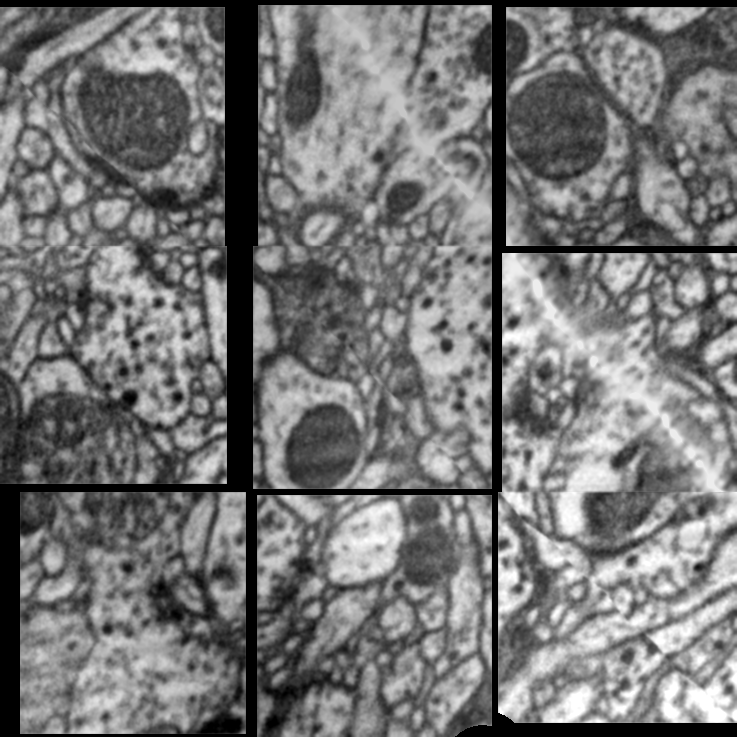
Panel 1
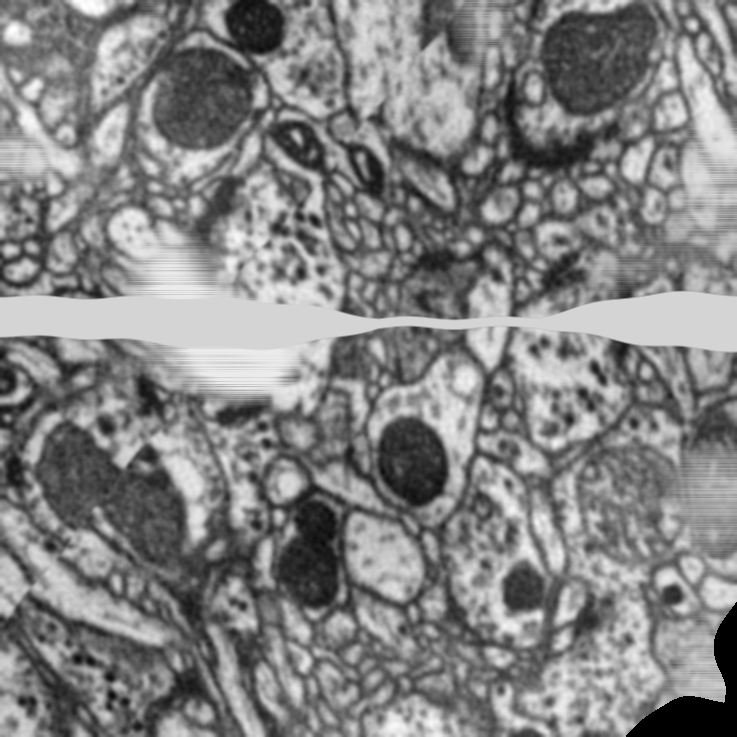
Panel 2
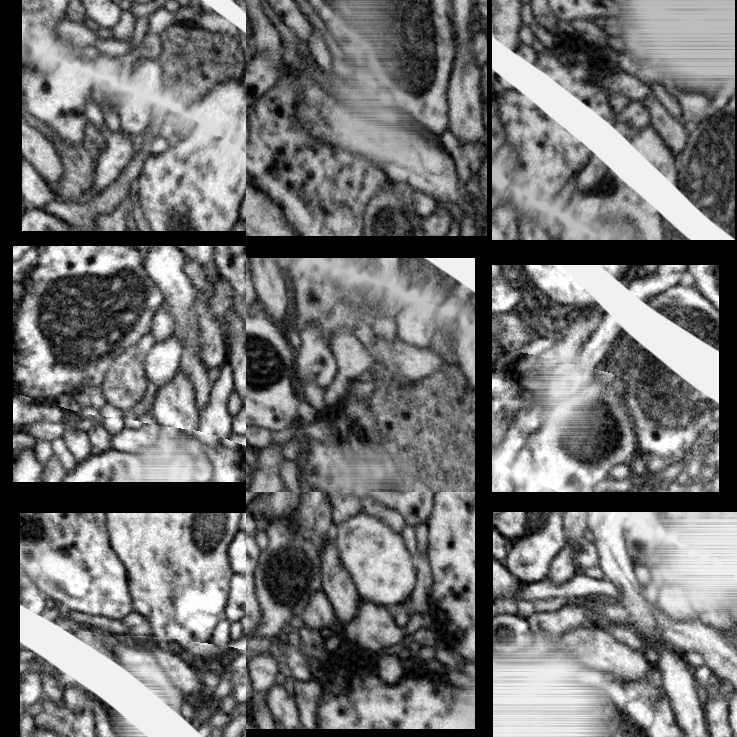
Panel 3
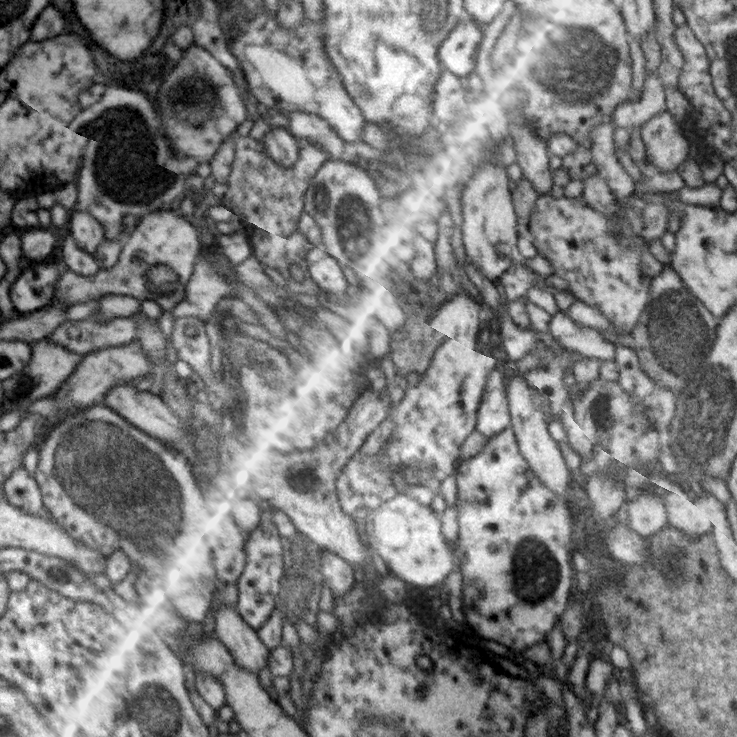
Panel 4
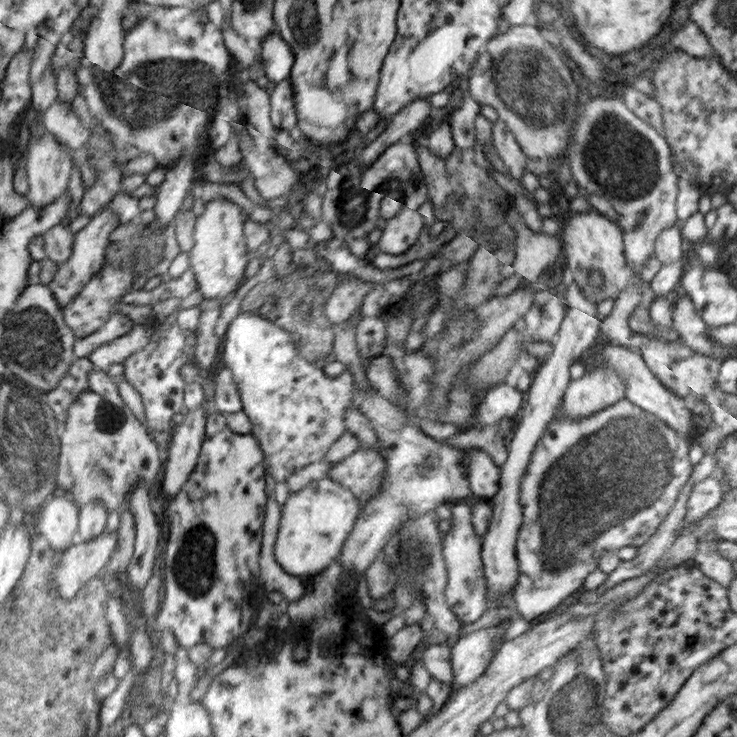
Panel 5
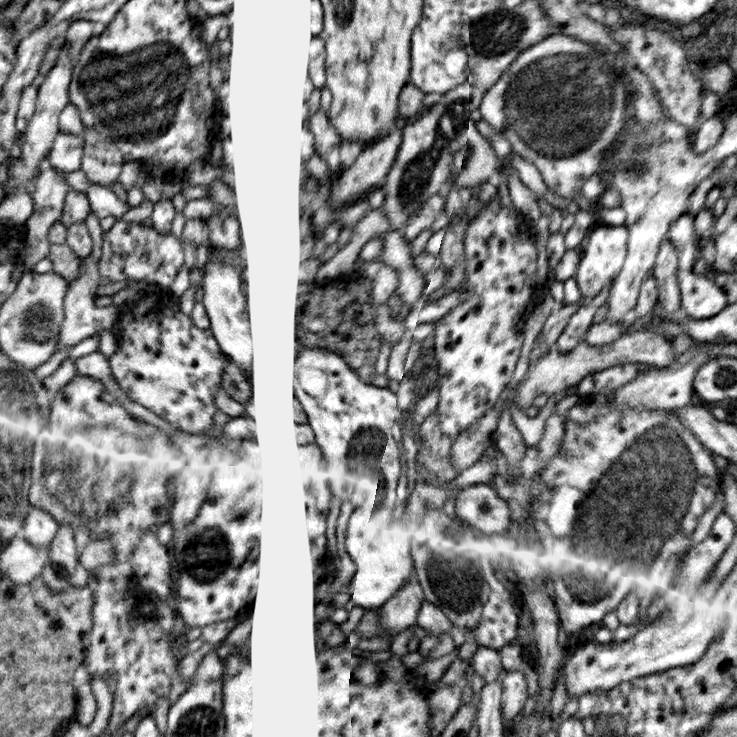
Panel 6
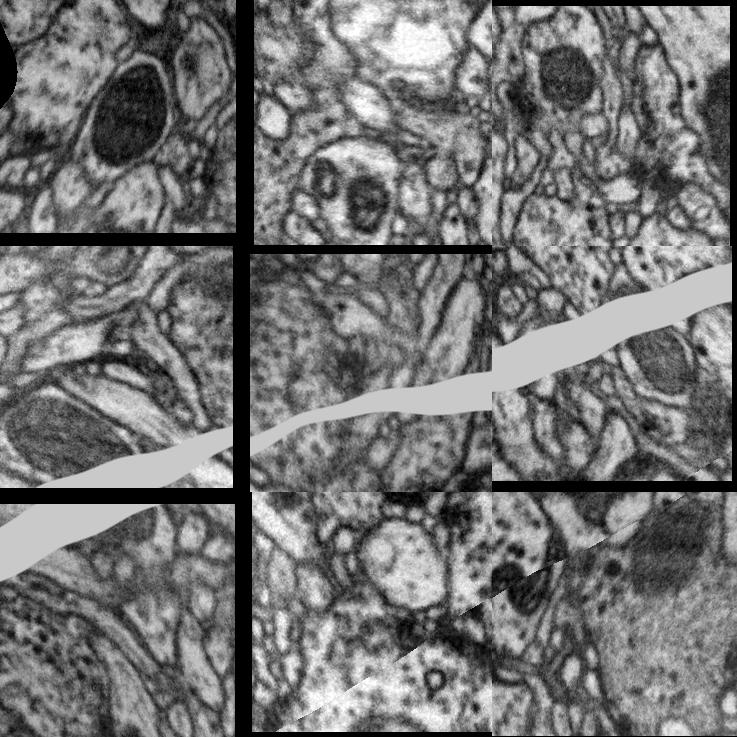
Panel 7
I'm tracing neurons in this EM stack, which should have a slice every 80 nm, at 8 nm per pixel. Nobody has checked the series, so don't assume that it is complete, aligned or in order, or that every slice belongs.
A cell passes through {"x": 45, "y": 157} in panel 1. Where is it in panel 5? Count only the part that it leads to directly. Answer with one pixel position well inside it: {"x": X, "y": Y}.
{"x": 59, "y": 121}

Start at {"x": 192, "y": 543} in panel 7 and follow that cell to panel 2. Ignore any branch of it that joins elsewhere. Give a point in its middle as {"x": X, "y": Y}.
{"x": 287, "y": 482}

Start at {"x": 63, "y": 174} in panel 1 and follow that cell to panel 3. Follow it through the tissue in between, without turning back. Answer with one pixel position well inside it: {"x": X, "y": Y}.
{"x": 129, "y": 440}

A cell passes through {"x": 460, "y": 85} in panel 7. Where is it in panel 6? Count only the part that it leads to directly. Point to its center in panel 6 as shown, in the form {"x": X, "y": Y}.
{"x": 313, "y": 60}

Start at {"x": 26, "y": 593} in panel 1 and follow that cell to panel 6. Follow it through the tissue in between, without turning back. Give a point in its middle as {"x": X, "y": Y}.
{"x": 20, "y": 562}

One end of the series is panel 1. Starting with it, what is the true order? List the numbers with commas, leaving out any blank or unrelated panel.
1, 2, 6, 3, 5, 4, 7

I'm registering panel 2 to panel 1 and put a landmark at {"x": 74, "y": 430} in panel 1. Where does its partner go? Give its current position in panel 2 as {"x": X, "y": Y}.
{"x": 636, "y": 474}

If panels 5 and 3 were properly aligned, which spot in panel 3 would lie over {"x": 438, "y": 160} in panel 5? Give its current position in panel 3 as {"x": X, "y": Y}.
{"x": 79, "y": 702}

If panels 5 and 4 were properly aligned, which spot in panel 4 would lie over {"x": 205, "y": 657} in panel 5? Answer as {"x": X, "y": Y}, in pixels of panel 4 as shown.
{"x": 524, "y": 657}

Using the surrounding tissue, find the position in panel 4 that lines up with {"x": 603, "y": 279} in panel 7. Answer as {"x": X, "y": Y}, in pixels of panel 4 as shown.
{"x": 643, "y": 296}

